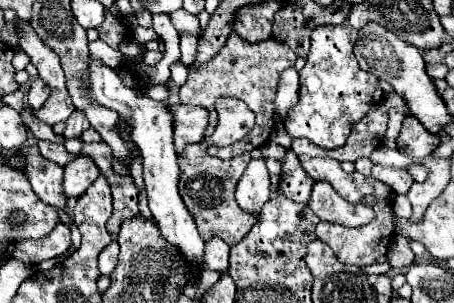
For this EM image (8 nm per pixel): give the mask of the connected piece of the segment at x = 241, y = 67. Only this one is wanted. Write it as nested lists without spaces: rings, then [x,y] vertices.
[[[233,32],[229,36],[229,40],[225,42],[225,46],[211,60],[207,60],[205,64],[201,64],[197,68],[195,66],[189,68],[189,78],[179,90],[179,100],[181,100],[181,104],[203,106],[205,110],[209,110],[209,124],[205,128],[205,138],[209,138],[213,128],[217,126],[217,112],[215,112],[217,98],[235,96],[235,98],[243,100],[251,112],[255,112],[255,128],[243,140],[235,142],[233,146],[227,146],[227,148],[209,146],[207,152],[211,156],[227,160],[227,158],[239,156],[243,152],[251,152],[269,142],[269,136],[273,132],[273,102],[275,102],[279,72],[293,66],[295,60],[297,60],[297,54],[289,46],[277,42],[275,38],[251,44]]]

